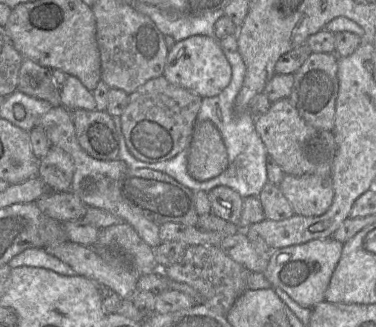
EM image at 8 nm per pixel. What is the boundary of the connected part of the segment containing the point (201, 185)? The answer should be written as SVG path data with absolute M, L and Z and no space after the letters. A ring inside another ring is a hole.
M223 48L223 53L232 68L230 83L218 95L202 98L201 108L196 121L209 120L220 131L228 154L227 169L219 176L208 181L197 181L188 173L188 150L183 150L172 159L163 162L148 163L140 161L129 152L126 146L120 116L112 116L119 138L119 160L125 162L129 168L147 168L163 172L194 192L205 191L208 193L208 191L215 187L227 186L235 190L242 198L258 197L262 188L268 182L266 163L269 157L266 147L255 129L254 120L256 117L252 115L250 109L241 113L235 110L235 100L244 82L246 65L238 51L229 51Z

